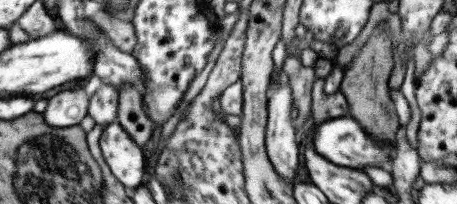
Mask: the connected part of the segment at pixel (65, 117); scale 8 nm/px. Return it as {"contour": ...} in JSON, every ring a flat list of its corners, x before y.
{"contour":[[81,86,61,90,47,99,42,112,45,123,55,127,78,124,87,115,88,98]]}

